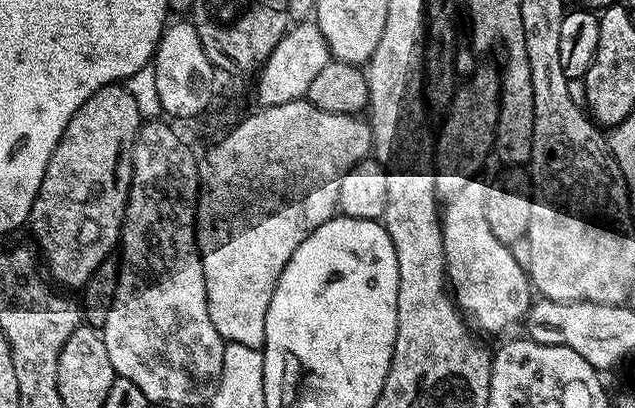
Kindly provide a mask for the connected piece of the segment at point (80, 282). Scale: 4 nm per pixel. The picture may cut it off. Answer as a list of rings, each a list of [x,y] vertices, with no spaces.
[[[124,84],[104,86],[81,105],[75,116],[71,116],[55,152],[51,152],[51,160],[43,172],[43,184],[39,184],[27,226],[33,229],[33,238],[38,246],[36,249],[43,259],[48,277],[58,287],[84,286],[91,272],[95,272],[95,268],[99,268],[99,264],[103,264],[103,260],[118,249],[125,203],[133,175],[133,145],[142,124],[139,108]]]

